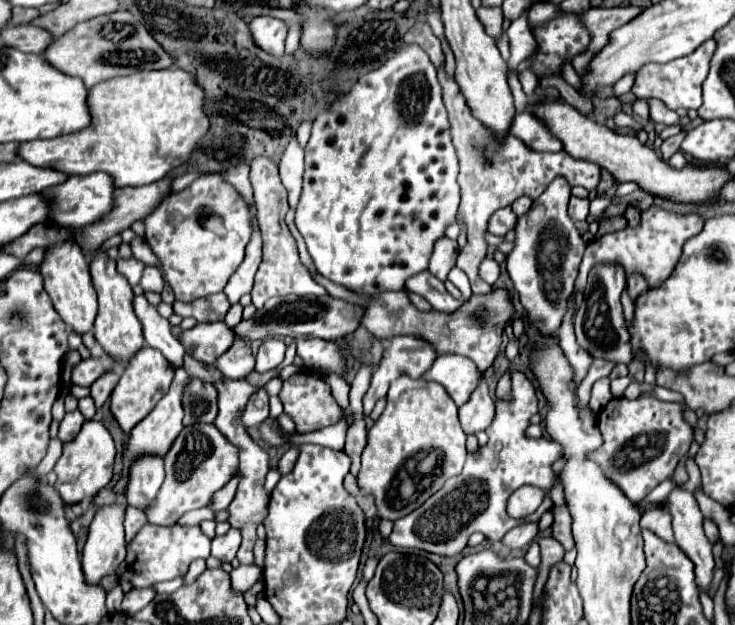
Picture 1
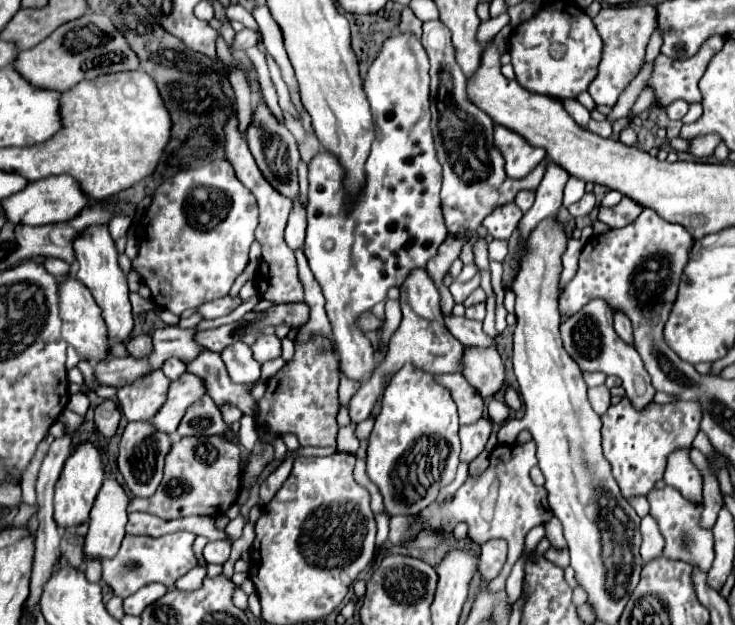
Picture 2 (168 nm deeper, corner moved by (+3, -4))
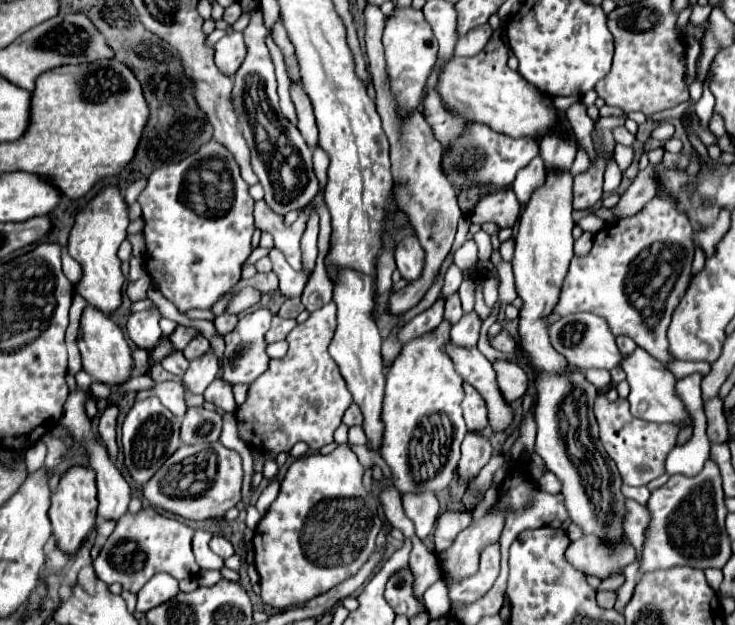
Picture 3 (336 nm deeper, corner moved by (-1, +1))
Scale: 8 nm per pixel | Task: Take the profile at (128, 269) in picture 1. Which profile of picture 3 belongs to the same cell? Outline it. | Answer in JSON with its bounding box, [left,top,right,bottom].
[137,140,253,312]

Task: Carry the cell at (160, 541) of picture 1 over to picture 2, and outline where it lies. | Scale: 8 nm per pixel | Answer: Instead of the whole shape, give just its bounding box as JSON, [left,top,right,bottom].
[101,531,197,599]

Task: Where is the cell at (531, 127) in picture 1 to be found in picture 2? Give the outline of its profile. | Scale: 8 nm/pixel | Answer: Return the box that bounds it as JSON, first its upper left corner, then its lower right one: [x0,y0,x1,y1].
[493,125,545,179]

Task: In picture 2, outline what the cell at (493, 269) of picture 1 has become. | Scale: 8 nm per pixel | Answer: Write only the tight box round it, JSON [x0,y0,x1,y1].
[449,273,479,303]

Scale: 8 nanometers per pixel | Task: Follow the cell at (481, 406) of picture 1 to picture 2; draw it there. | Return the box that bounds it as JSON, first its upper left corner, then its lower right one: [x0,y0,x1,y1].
[459,417,491,463]

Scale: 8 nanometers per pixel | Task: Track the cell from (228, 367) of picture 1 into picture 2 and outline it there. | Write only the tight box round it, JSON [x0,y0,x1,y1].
[221,341,261,383]

